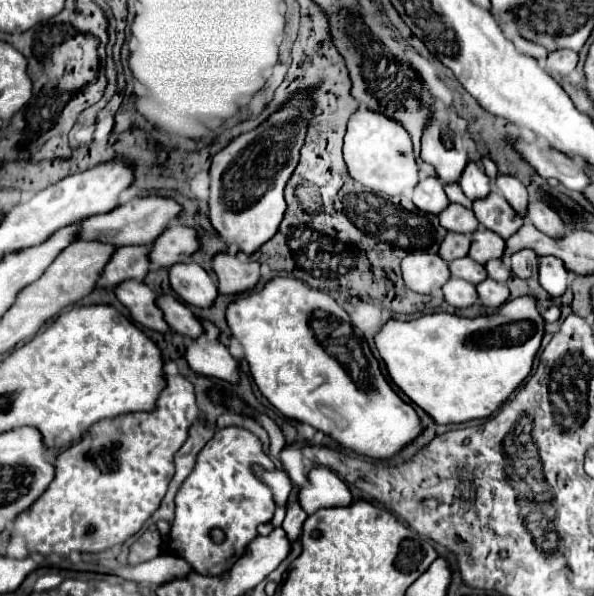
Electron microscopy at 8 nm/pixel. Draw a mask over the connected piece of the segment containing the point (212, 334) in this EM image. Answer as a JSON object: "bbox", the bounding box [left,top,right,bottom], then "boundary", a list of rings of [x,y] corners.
{"bbox":[185,321,239,385],"boundary":[[[201,321],[203,333],[185,349],[185,359],[189,367],[205,377],[215,377],[225,383],[237,385],[239,383],[239,363],[231,357],[229,349],[219,341],[219,329],[209,323]]]}

